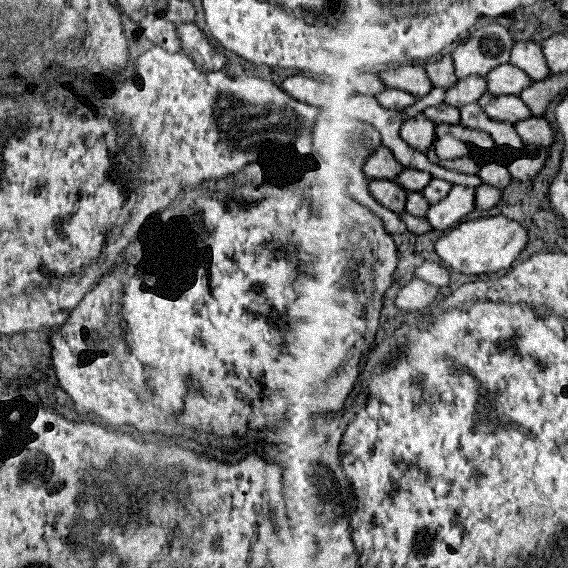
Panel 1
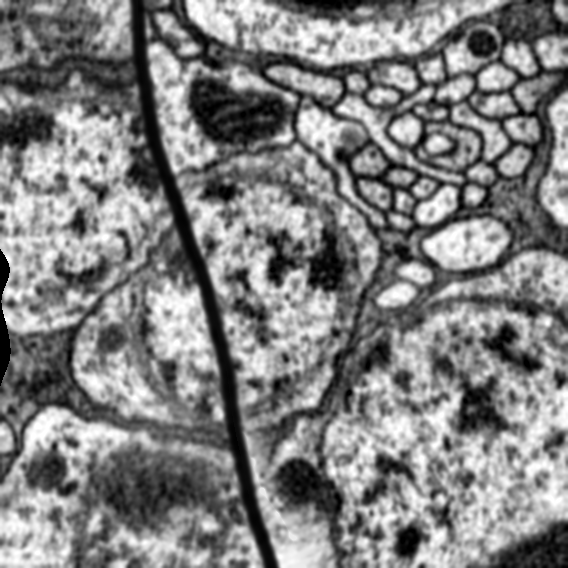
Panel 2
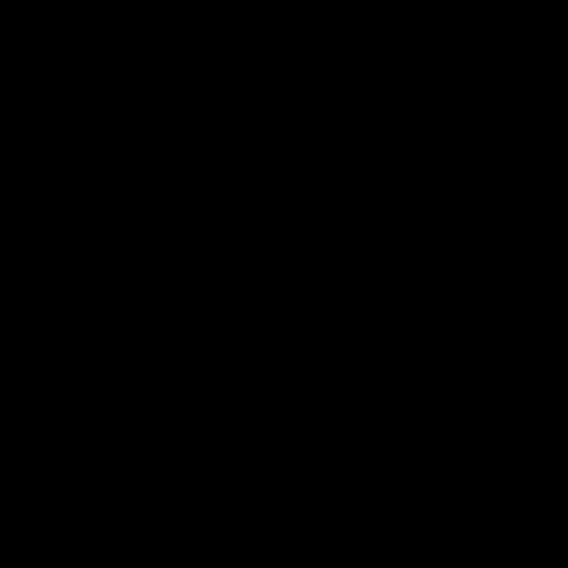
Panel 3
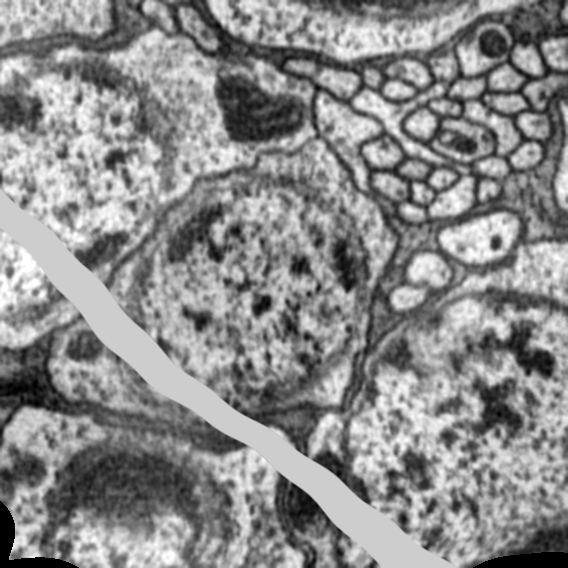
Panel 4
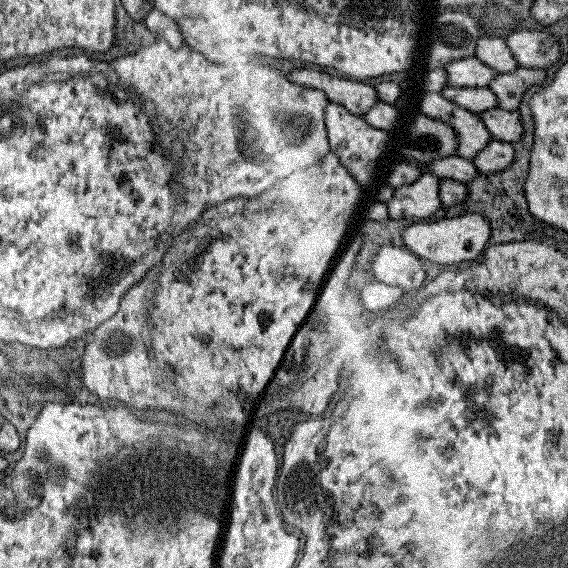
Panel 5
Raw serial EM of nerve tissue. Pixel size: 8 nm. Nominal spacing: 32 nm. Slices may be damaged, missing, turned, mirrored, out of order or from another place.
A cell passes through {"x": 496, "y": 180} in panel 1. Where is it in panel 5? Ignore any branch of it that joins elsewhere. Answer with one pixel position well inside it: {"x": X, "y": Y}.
{"x": 461, "y": 170}

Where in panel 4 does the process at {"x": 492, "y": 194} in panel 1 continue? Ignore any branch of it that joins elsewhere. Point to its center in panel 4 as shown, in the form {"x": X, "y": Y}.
{"x": 489, "y": 190}

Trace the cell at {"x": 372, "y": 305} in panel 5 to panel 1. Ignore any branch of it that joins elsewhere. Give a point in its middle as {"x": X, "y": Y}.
{"x": 417, "y": 297}

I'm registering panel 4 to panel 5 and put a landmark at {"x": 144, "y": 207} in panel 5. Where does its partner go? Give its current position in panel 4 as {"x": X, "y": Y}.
{"x": 136, "y": 186}

